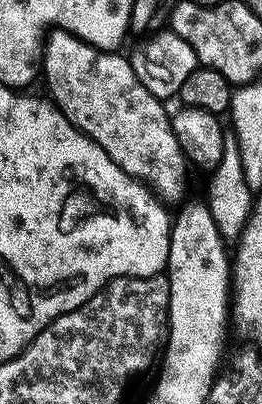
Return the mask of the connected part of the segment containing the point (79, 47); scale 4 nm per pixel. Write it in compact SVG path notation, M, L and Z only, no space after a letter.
M53 29L48 32L43 43L43 58L39 63L40 70L45 70L45 83L49 86L48 98L64 113L67 121L81 130L86 137L94 139L132 179L140 179L146 187L152 189L162 200L180 200L185 191L185 167L187 157L175 141L170 112L165 112L166 104L156 99L152 93L135 77L135 69L128 58L117 51L101 51L84 43L70 31Z

